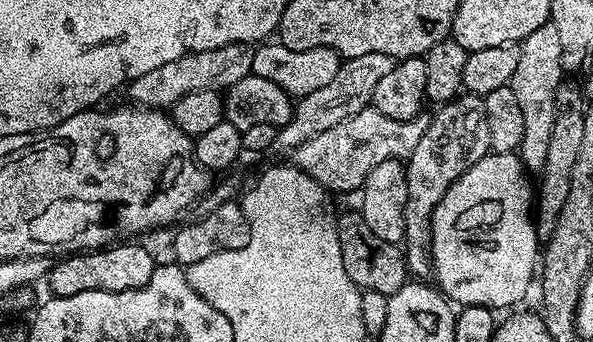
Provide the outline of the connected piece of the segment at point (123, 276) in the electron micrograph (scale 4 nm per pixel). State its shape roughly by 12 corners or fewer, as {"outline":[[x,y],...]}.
{"outline":[[136,241],[53,262],[55,298],[145,287],[158,260]]}

